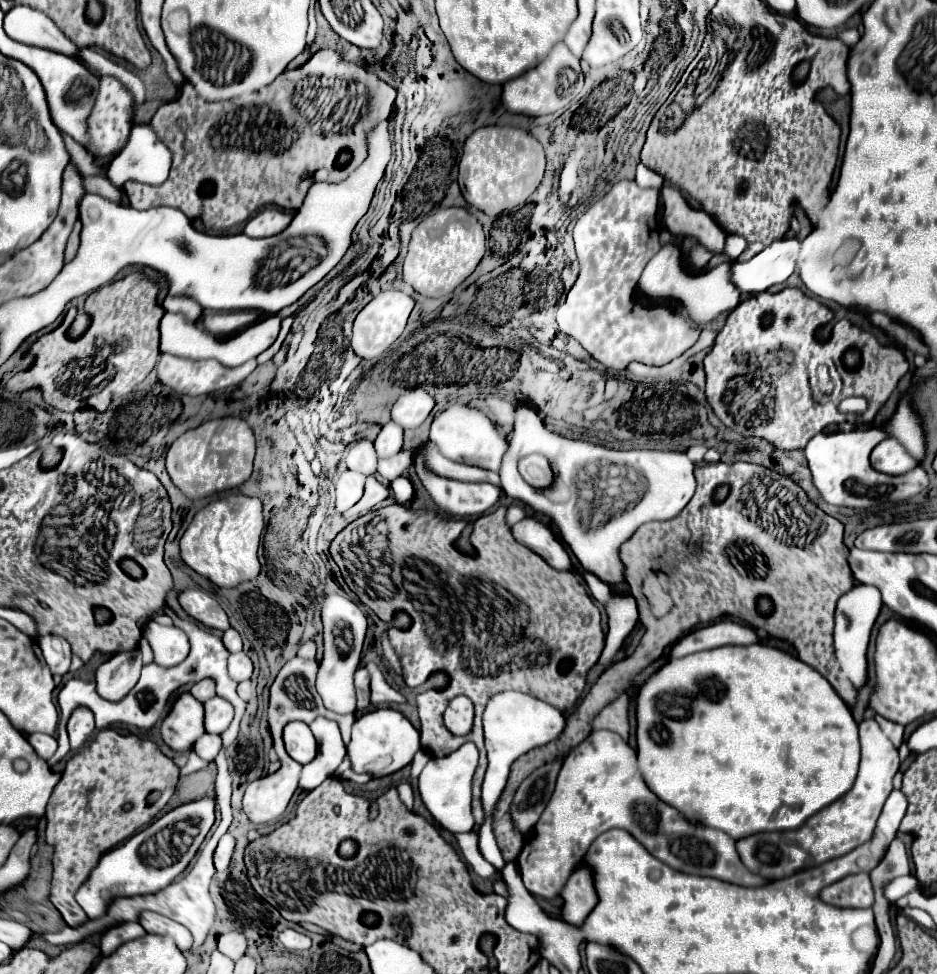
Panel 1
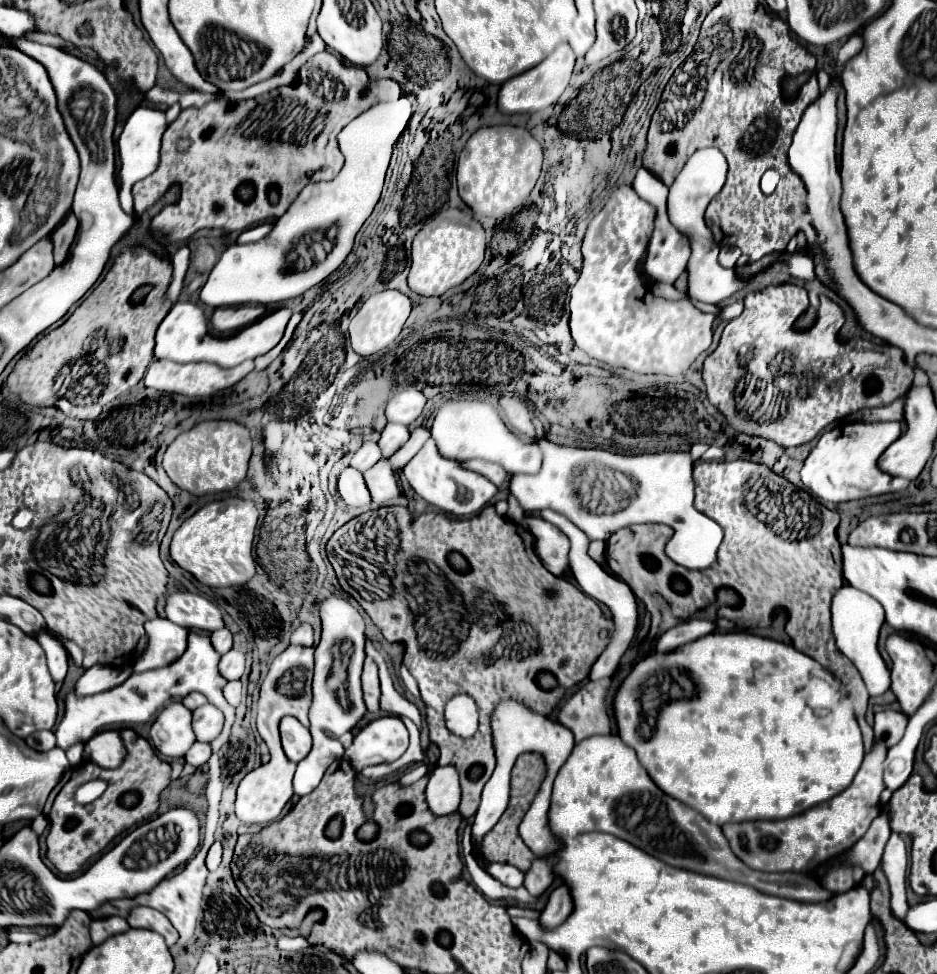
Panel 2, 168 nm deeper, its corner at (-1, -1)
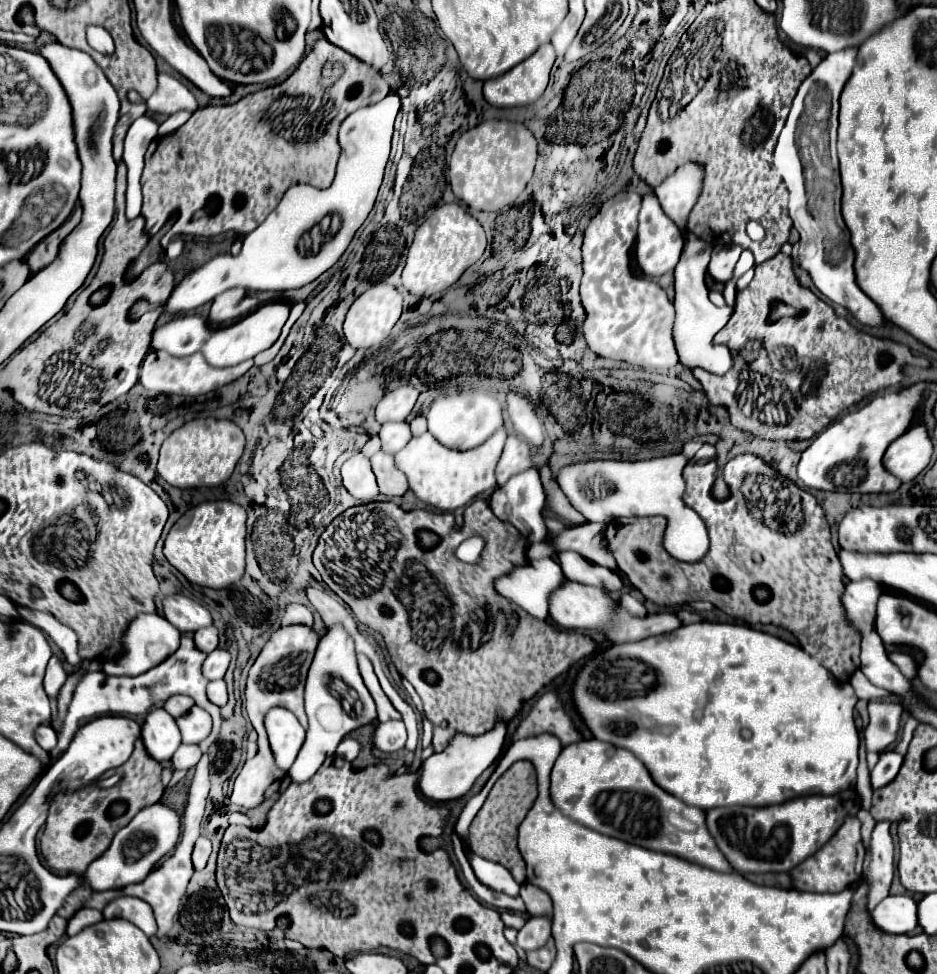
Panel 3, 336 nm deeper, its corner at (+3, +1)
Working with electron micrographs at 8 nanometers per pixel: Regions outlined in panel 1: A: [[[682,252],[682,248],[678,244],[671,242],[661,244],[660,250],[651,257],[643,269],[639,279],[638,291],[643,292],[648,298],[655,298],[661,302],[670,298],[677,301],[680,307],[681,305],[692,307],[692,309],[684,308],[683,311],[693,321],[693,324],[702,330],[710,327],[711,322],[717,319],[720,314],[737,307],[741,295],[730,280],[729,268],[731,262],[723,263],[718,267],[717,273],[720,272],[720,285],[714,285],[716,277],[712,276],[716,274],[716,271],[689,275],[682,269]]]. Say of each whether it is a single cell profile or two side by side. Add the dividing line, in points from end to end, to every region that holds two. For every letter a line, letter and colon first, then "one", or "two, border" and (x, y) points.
A: one

